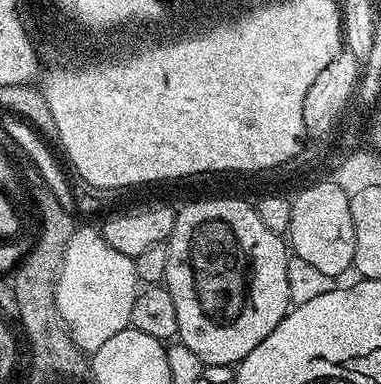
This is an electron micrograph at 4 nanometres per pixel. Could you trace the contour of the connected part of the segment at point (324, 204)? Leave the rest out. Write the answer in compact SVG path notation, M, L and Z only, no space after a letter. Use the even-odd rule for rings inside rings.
M333 181L316 182L303 186L303 191L298 196L293 196L288 247L293 254L308 261L308 265L320 269L320 273L341 277L354 266L352 213L345 201L343 189L338 188Z

